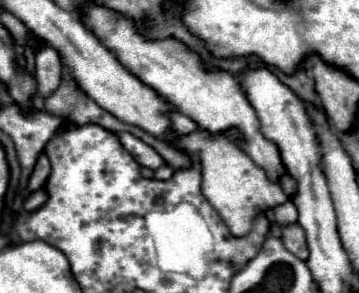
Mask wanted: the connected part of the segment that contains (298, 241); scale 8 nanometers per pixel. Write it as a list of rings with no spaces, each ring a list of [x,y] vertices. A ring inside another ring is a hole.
[[[293,223],[293,225],[287,225],[281,229],[281,241],[283,245],[293,253],[297,255],[299,259],[307,259],[307,245],[305,245],[305,235],[303,235],[303,229]]]

